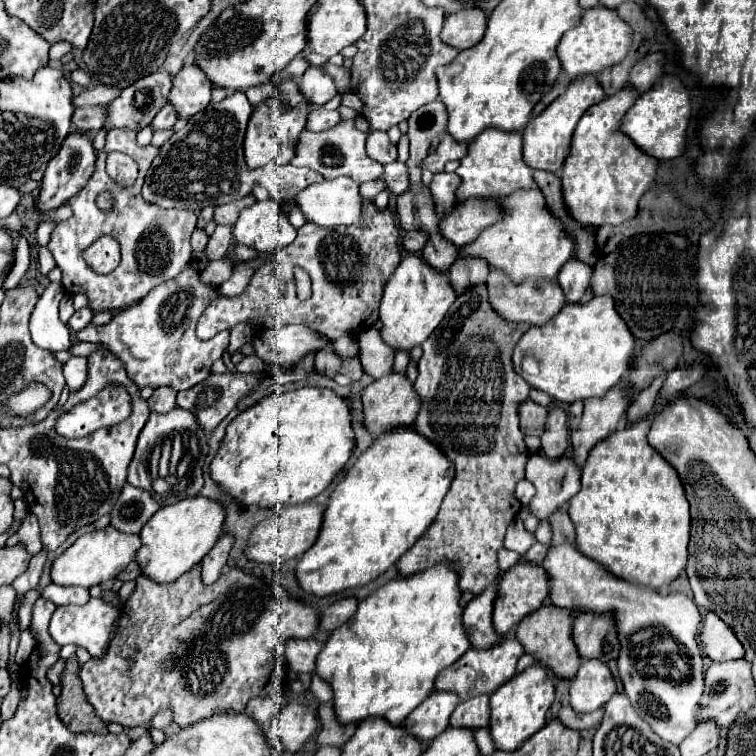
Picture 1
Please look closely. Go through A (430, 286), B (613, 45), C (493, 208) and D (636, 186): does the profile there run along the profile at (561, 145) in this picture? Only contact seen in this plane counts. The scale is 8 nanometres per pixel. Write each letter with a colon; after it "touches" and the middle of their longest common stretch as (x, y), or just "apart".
A: apart
B: touches (581, 75)
C: apart
D: touches (573, 133)

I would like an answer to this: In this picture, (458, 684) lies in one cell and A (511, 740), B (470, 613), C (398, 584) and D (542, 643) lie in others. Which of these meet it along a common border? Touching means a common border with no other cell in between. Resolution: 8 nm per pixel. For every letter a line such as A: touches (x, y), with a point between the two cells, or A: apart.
A: touches (502, 684)
B: touches (489, 647)
C: touches (449, 667)
D: touches (519, 642)

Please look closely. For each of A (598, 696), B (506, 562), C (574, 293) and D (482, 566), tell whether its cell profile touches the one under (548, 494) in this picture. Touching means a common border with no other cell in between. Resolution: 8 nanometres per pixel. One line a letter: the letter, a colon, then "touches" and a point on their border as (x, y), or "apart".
A: apart
B: apart
C: apart
D: touches (525, 465)

